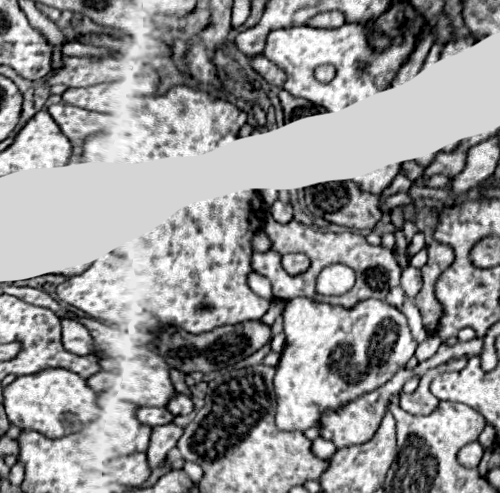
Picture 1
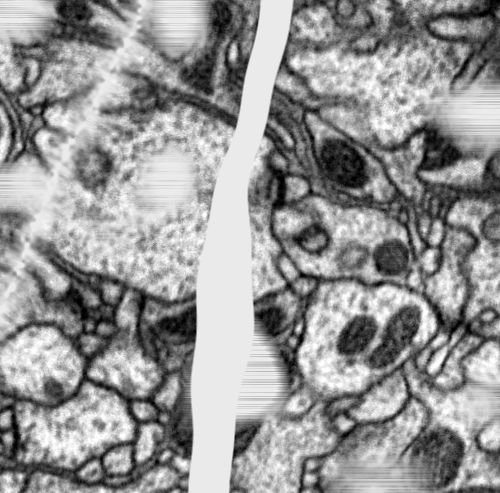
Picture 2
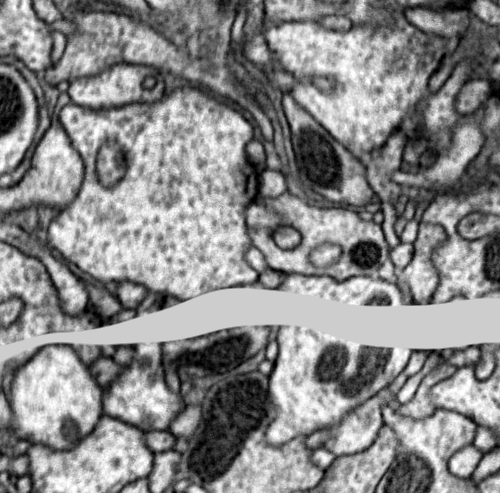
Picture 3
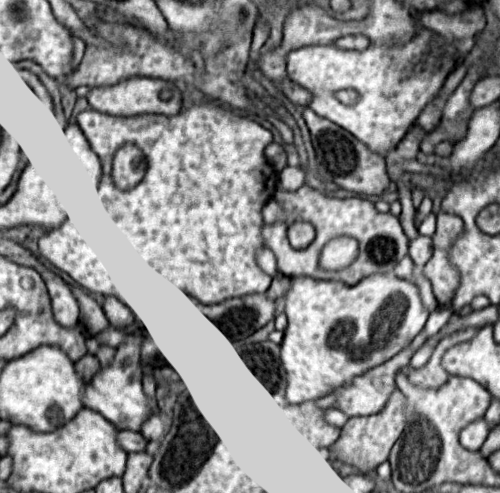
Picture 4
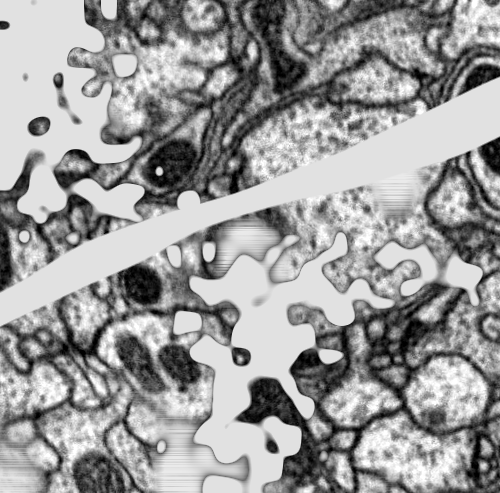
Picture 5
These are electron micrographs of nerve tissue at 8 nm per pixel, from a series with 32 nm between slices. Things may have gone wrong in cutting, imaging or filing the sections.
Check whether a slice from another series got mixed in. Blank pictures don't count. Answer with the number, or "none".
none

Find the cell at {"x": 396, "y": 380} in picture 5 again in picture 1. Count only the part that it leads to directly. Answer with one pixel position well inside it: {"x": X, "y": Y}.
{"x": 102, "y": 380}

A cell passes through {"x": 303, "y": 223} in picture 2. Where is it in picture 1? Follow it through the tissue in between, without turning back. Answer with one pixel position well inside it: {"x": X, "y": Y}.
{"x": 261, "y": 243}

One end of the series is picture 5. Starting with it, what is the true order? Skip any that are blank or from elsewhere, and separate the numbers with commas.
5, 2, 3, 4, 1

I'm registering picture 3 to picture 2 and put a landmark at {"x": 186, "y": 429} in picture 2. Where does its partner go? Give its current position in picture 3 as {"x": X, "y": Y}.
{"x": 204, "y": 458}

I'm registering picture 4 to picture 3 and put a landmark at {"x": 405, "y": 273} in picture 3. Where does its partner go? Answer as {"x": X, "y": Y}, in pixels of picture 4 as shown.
{"x": 426, "y": 272}

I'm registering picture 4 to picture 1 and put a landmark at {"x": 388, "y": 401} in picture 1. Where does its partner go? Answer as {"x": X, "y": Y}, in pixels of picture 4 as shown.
{"x": 394, "y": 375}

